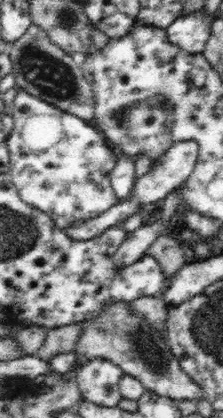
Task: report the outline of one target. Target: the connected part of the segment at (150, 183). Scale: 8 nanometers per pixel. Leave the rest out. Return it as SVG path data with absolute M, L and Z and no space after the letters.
M180 141L174 143L168 154L162 157L162 162L150 168L150 170L142 175L136 182L129 198L120 201L117 205L114 205L106 213L100 215L99 218L83 221L80 224L76 224L74 227L65 229L65 233L69 235L71 239L77 239L78 241L87 241L89 238L98 237L101 233L104 233L112 226L126 221L131 215L133 215L137 209L142 205L148 203L155 203L159 199L165 199L167 195L173 191L173 187L177 187L181 181L185 181L191 172L195 169L195 165L198 164L199 157L199 144L196 141Z

